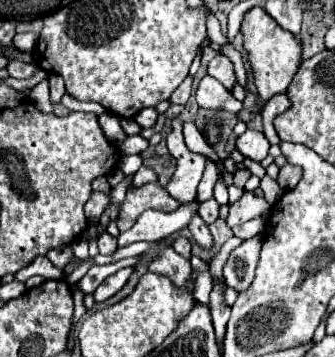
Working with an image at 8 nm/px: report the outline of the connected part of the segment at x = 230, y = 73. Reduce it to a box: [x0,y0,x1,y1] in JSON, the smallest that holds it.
[207,55,235,89]

